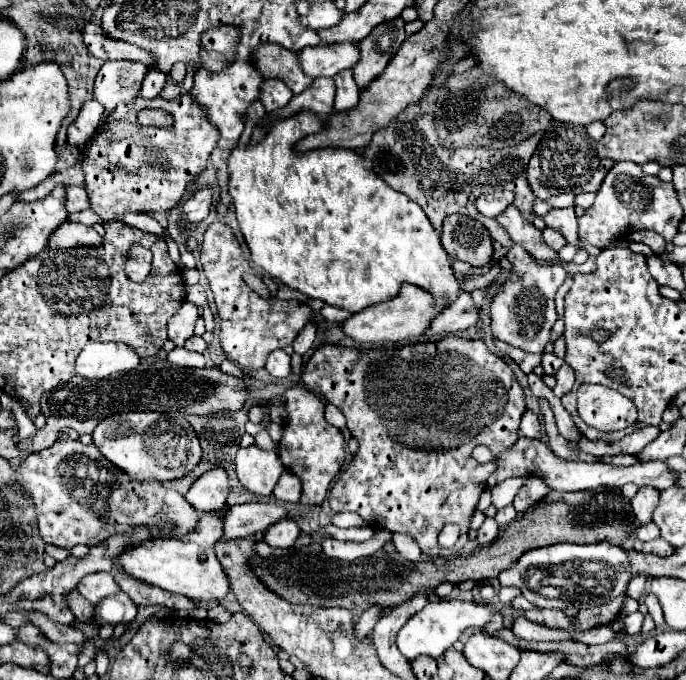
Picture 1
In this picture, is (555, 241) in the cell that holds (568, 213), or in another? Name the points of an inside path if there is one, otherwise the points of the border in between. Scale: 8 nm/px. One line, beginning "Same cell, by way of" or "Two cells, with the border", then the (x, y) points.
Two cells, with the border (546, 227), (552, 228), (552, 230), (559, 232), (566, 239), (567, 243)

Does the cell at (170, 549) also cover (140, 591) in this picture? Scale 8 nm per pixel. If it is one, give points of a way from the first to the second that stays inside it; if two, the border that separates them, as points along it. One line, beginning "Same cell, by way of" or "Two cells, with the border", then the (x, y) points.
Two cells, with the border (116, 568), (122, 567), (127, 573), (138, 577), (138, 580), (159, 586), (168, 592), (183, 594), (198, 604)

